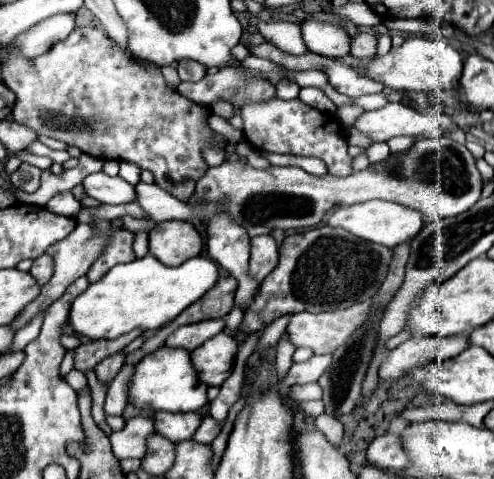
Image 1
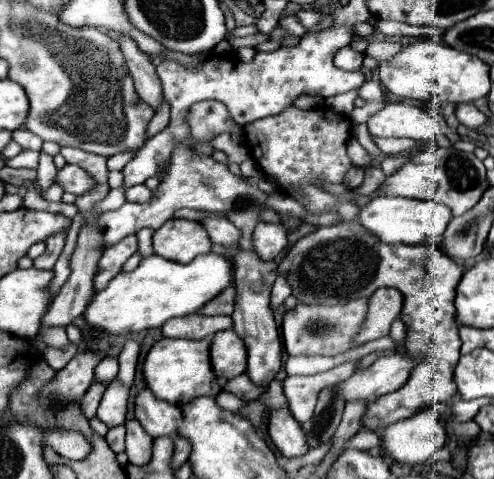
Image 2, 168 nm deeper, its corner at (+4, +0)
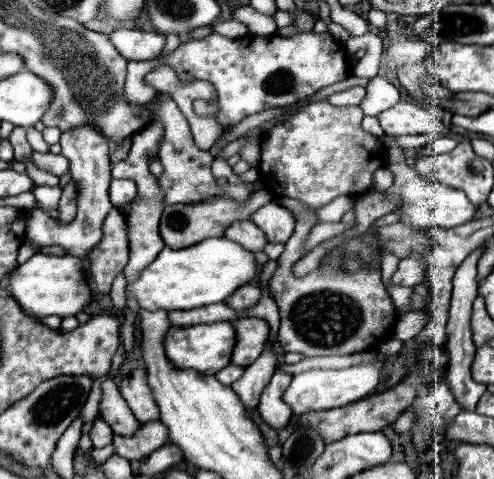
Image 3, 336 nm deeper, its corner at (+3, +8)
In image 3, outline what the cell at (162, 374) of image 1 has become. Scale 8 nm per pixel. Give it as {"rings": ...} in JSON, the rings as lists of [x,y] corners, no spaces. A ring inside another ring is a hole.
{"rings":[[[217,322],[217,324],[201,324],[189,328],[169,328],[165,340],[165,356],[177,370],[197,370],[203,376],[215,376],[221,368],[229,364],[231,348],[233,348],[233,324]]]}

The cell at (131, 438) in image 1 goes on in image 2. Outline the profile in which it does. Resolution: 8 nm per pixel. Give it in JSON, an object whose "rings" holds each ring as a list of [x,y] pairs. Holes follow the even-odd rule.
{"rings":[[[116,426],[116,428],[110,428],[108,434],[104,436],[108,446],[118,454],[118,452],[124,452],[124,426]]]}

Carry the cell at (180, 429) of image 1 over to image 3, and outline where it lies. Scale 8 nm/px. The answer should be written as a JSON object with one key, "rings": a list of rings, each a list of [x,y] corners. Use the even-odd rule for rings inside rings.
{"rings":[[[143,368],[133,370],[131,376],[125,378],[121,382],[121,396],[125,398],[125,402],[129,404],[129,408],[133,410],[135,418],[141,424],[159,420],[159,408],[155,404],[153,392],[149,390],[149,384],[147,384],[147,370],[143,370]]]}

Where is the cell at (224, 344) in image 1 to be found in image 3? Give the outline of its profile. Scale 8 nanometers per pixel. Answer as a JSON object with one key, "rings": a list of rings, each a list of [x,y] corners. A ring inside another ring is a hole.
{"rings":[[[241,318],[233,322],[235,346],[231,354],[231,364],[249,366],[261,352],[269,336],[269,326],[261,318]]]}

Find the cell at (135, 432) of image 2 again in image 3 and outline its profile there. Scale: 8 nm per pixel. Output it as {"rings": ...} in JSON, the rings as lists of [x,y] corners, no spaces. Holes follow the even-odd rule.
{"rings":[[[109,378],[103,384],[103,398],[99,404],[99,416],[113,426],[113,432],[119,436],[133,436],[139,430],[139,422],[133,416],[131,408],[125,404],[119,388]]]}

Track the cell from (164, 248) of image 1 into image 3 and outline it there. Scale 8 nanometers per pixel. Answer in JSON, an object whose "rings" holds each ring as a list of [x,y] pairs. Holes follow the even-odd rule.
{"rings":[[[265,188],[257,190],[251,194],[251,198],[245,204],[239,204],[231,198],[213,198],[213,200],[205,200],[205,202],[197,202],[197,204],[173,204],[169,208],[163,210],[161,216],[161,226],[159,226],[159,234],[165,242],[165,246],[173,248],[173,250],[181,250],[181,248],[189,248],[195,246],[199,242],[203,242],[205,238],[219,238],[223,236],[225,228],[229,224],[233,224],[233,220],[245,220],[249,218],[257,208],[261,208],[263,204],[271,202],[273,194]]]}

